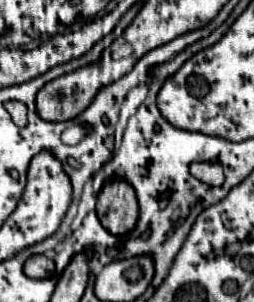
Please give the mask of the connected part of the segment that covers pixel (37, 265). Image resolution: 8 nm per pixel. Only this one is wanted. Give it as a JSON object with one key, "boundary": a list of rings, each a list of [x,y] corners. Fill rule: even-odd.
{"boundary":[[[30,256],[24,264],[24,274],[28,278],[50,278],[54,274],[54,262],[46,256]]]}

